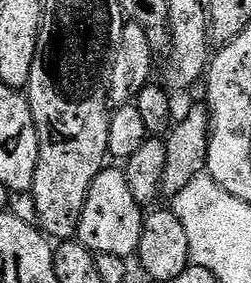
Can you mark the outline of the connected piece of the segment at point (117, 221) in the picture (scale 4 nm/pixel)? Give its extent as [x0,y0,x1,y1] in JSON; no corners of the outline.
[76,169,144,260]

